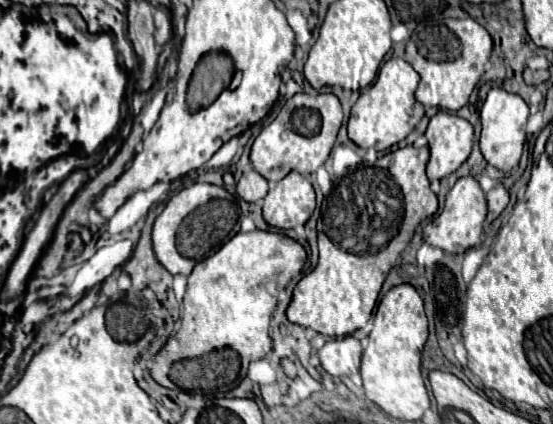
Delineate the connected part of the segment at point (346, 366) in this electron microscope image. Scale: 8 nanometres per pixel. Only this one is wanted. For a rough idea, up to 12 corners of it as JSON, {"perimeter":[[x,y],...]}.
{"perimeter":[[353,336],[329,340],[321,366],[331,376],[359,372],[361,342]]}

